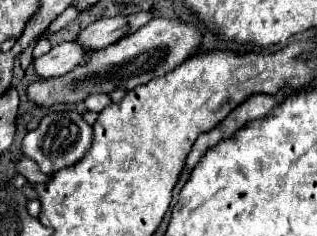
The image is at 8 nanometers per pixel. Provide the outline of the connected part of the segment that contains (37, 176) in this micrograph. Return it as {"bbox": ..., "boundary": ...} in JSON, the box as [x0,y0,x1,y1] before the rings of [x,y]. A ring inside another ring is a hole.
{"bbox":[17,157,51,185],"boundary":[[[23,157],[23,159],[17,163],[17,173],[25,175],[33,185],[35,185],[35,183],[47,183],[47,181],[51,181],[51,175],[45,175],[45,173],[39,169],[39,165],[37,165],[35,161],[31,161],[29,157]]]}

